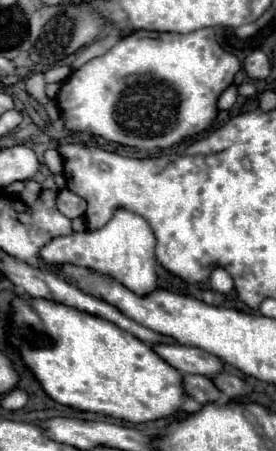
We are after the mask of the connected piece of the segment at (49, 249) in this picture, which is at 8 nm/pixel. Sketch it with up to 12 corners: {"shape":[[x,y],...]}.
{"shape":[[128,210],[40,250],[50,270],[82,266],[138,296],[158,288],[154,234]]}

